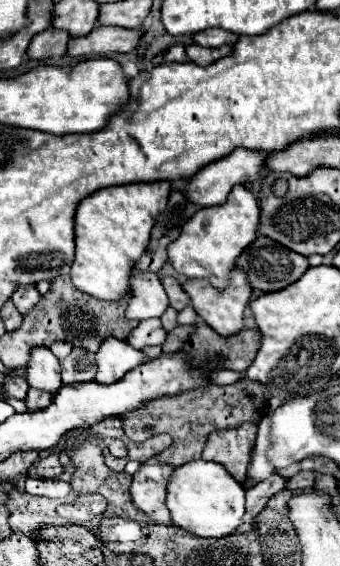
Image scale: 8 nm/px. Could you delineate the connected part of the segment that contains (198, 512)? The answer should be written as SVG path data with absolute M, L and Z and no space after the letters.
M192 460L174 468L166 486L166 504L172 522L200 538L222 538L232 534L244 516L244 488L220 466L208 460Z

